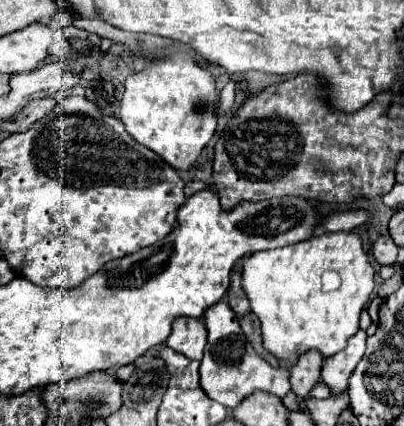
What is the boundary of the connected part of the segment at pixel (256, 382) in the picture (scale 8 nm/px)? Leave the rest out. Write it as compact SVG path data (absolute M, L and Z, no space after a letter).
M226 301L210 305L202 319L208 331L208 343L200 361L200 387L210 399L222 403L226 409L234 409L252 391L268 391L278 397L284 397L290 391L290 371L286 367L274 369L254 353L252 345L244 339L236 313Z

